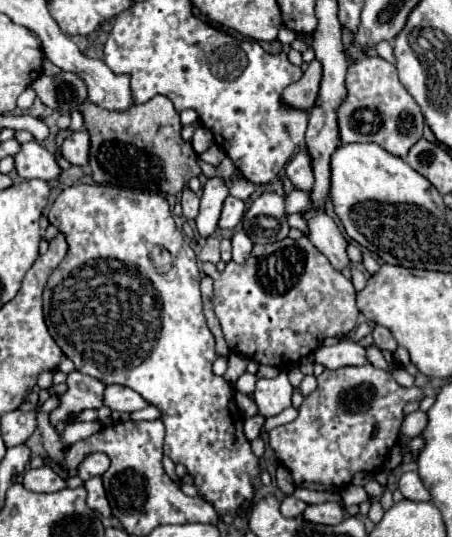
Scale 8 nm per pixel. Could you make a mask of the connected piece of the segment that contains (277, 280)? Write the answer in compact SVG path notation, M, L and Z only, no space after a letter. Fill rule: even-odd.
M307 236L299 240L283 238L267 246L255 244L253 252L243 264L235 264L231 260L225 270L219 272L215 264L204 262L202 270L209 278L213 278L213 310L219 318L229 350L247 356L257 364L269 364L285 370L299 358L315 352L327 336L349 334L357 326L359 310L355 306L355 288L351 280L335 270ZM311 292L317 292L315 300L309 300Z

